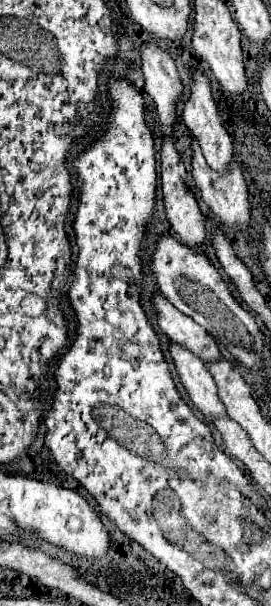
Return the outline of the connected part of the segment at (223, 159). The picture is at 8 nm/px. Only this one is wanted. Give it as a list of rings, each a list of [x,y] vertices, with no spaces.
[[[192,70],[192,82],[190,82],[190,96],[188,100],[182,104],[182,122],[186,124],[186,128],[194,134],[194,138],[198,140],[198,144],[202,146],[204,158],[206,162],[218,170],[218,172],[226,172],[228,162],[232,162],[232,138],[228,136],[226,128],[222,126],[218,108],[212,100],[212,92],[210,92],[210,82],[208,78],[202,74],[202,70]]]

